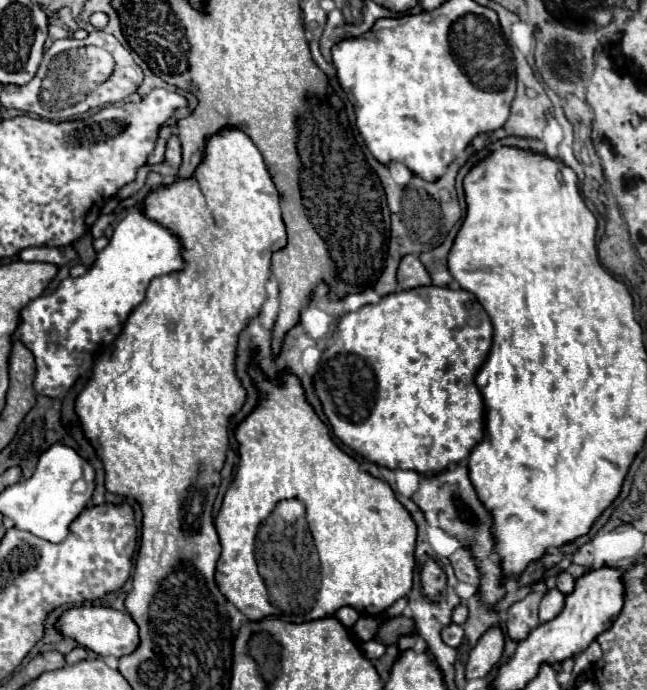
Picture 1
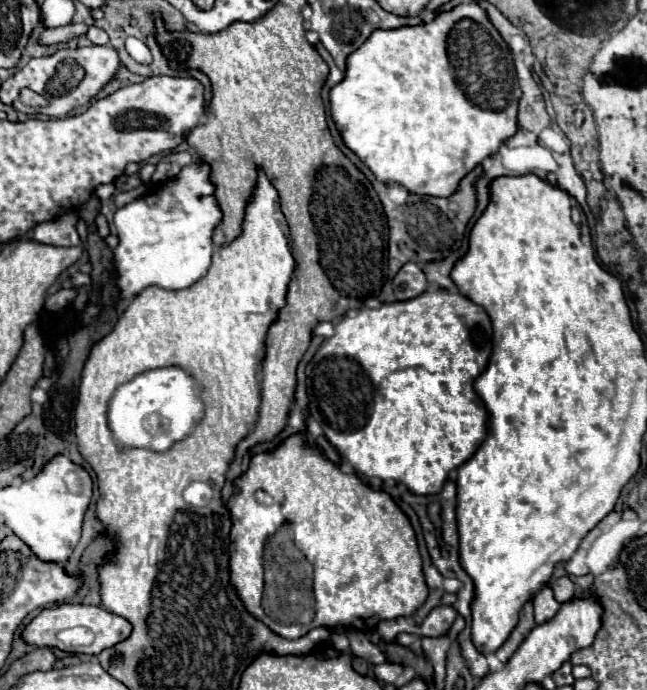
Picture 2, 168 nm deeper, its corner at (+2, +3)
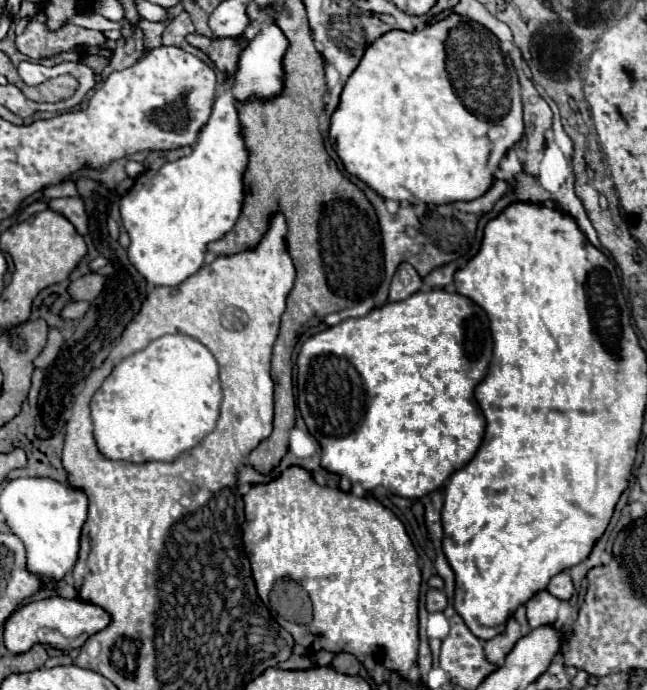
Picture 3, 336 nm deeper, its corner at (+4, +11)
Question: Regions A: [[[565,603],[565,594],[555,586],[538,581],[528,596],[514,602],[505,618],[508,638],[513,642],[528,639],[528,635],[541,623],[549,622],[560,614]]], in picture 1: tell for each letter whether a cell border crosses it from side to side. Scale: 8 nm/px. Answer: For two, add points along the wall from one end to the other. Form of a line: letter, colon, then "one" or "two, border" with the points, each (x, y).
A: two, border (550, 586), (538, 604), (538, 619), (540, 623)

